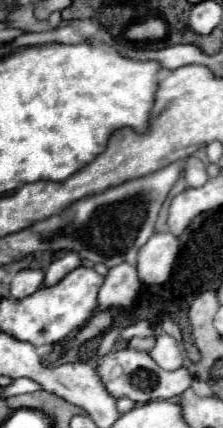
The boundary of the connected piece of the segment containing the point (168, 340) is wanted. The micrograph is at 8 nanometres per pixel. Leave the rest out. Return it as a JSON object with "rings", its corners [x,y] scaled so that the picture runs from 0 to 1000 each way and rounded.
{"rings":[[[717,780],[700,808],[673,818],[673,832],[735,864],[798,864],[816,855],[816,818],[789,808],[789,794],[753,780]]]}

